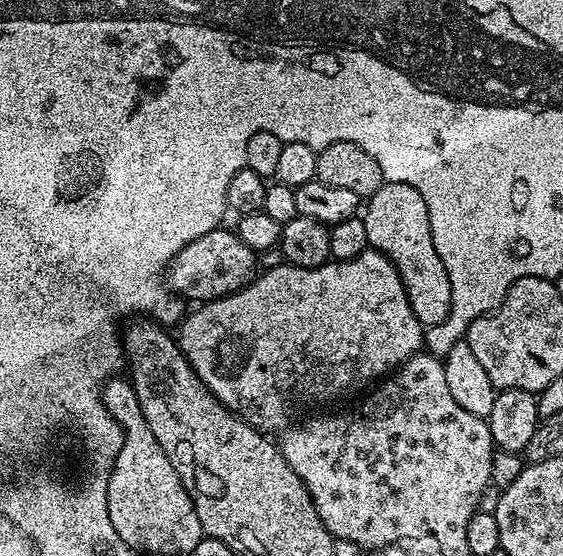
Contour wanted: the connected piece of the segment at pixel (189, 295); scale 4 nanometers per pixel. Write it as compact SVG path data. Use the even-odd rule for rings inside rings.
M226 226L213 228L208 234L200 234L196 242L188 242L176 258L172 258L166 269L166 283L170 291L178 293L183 301L209 302L232 295L242 288L254 283L259 271L259 257L238 237L237 231L226 229Z

